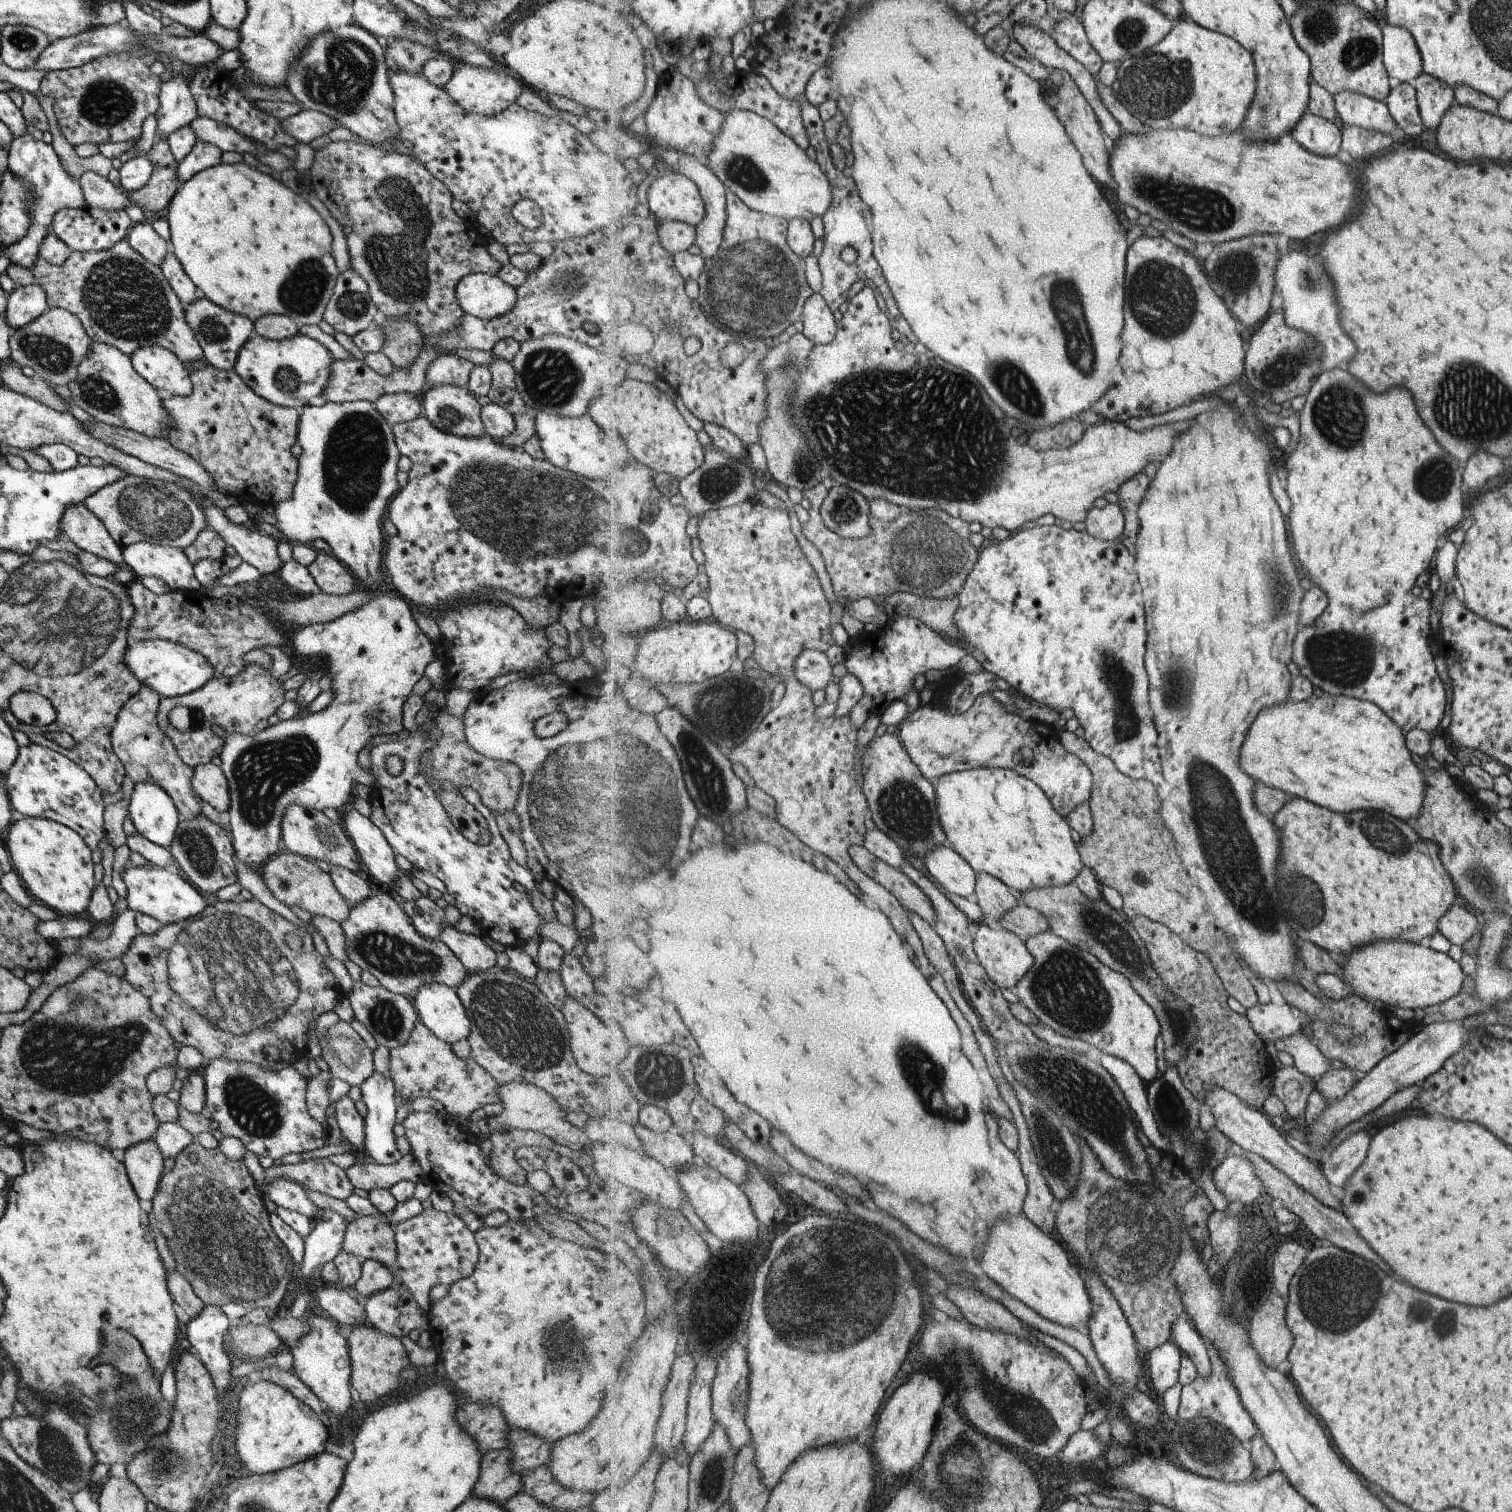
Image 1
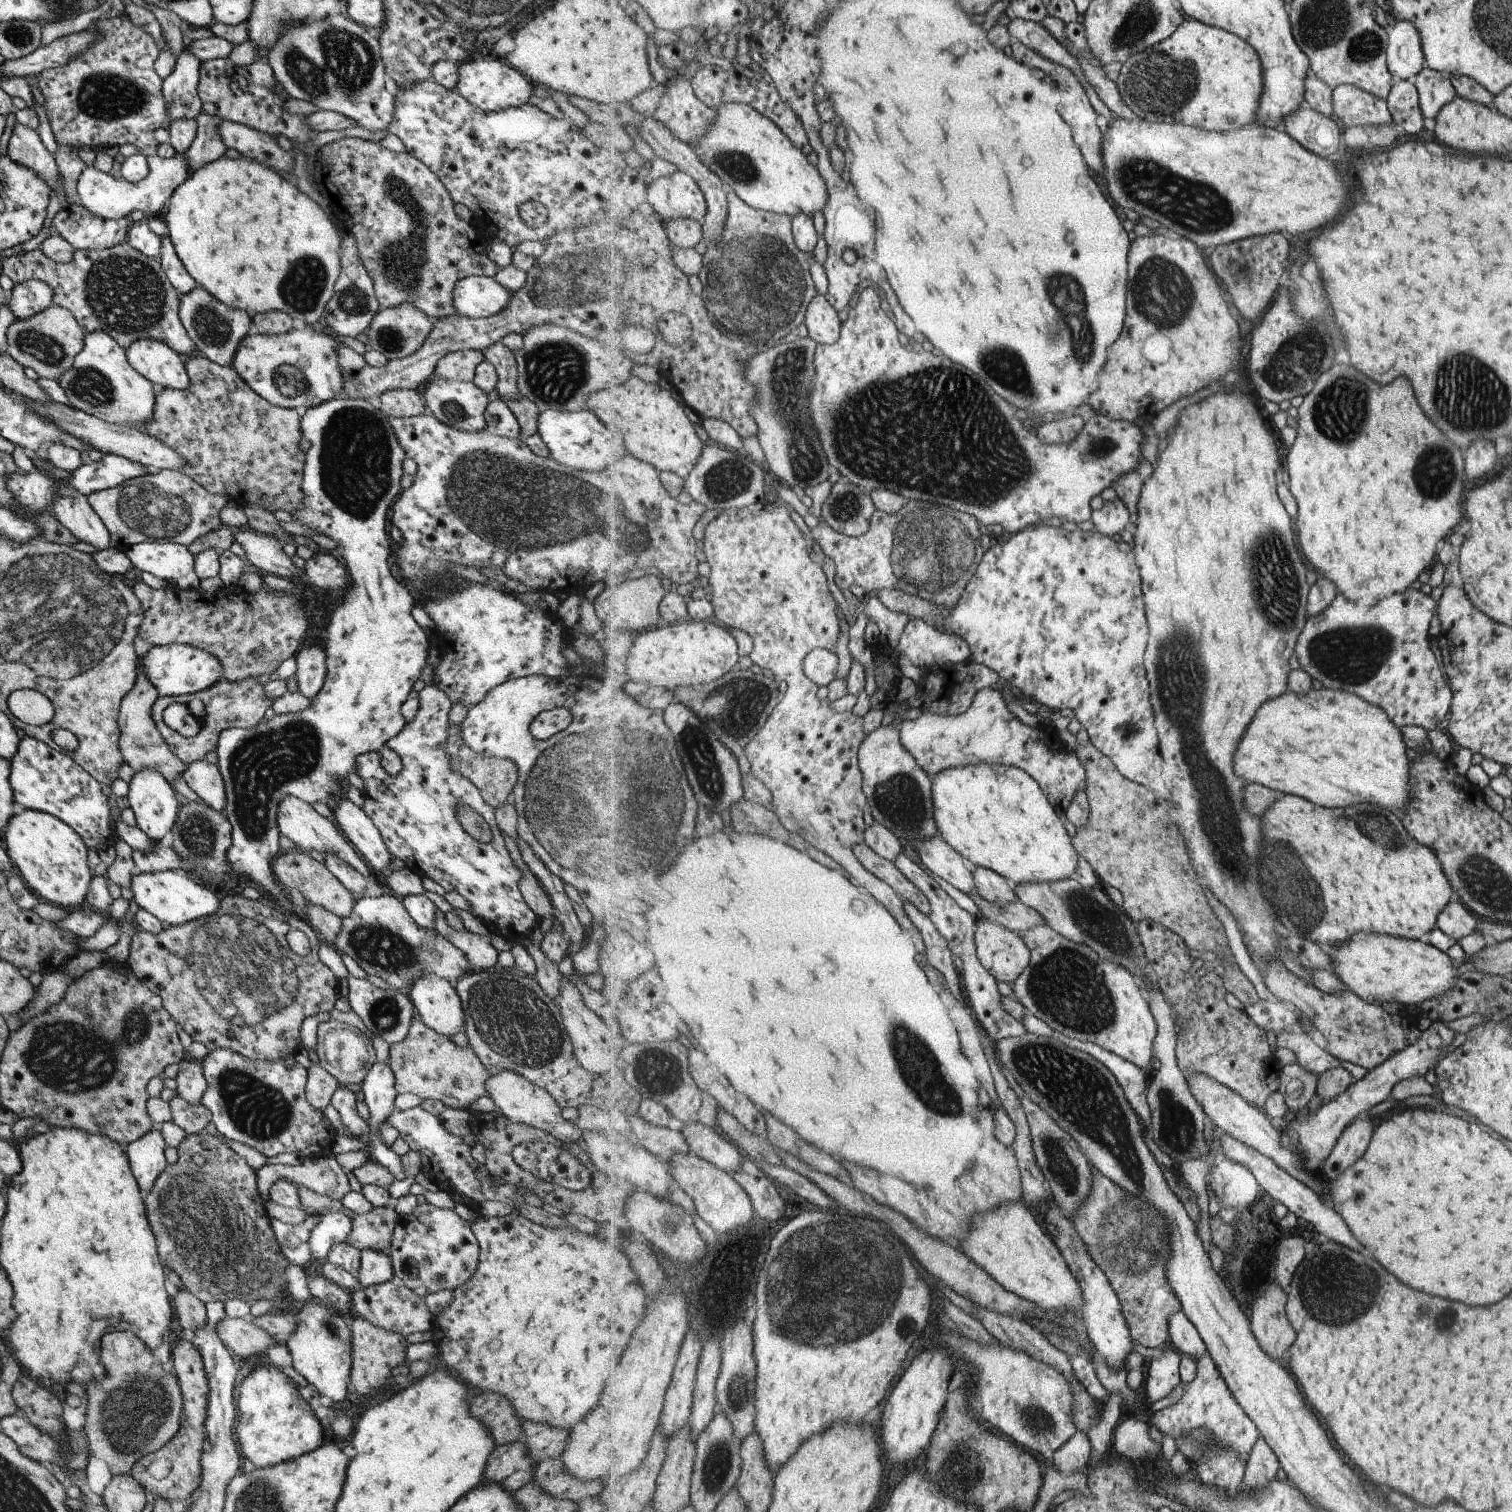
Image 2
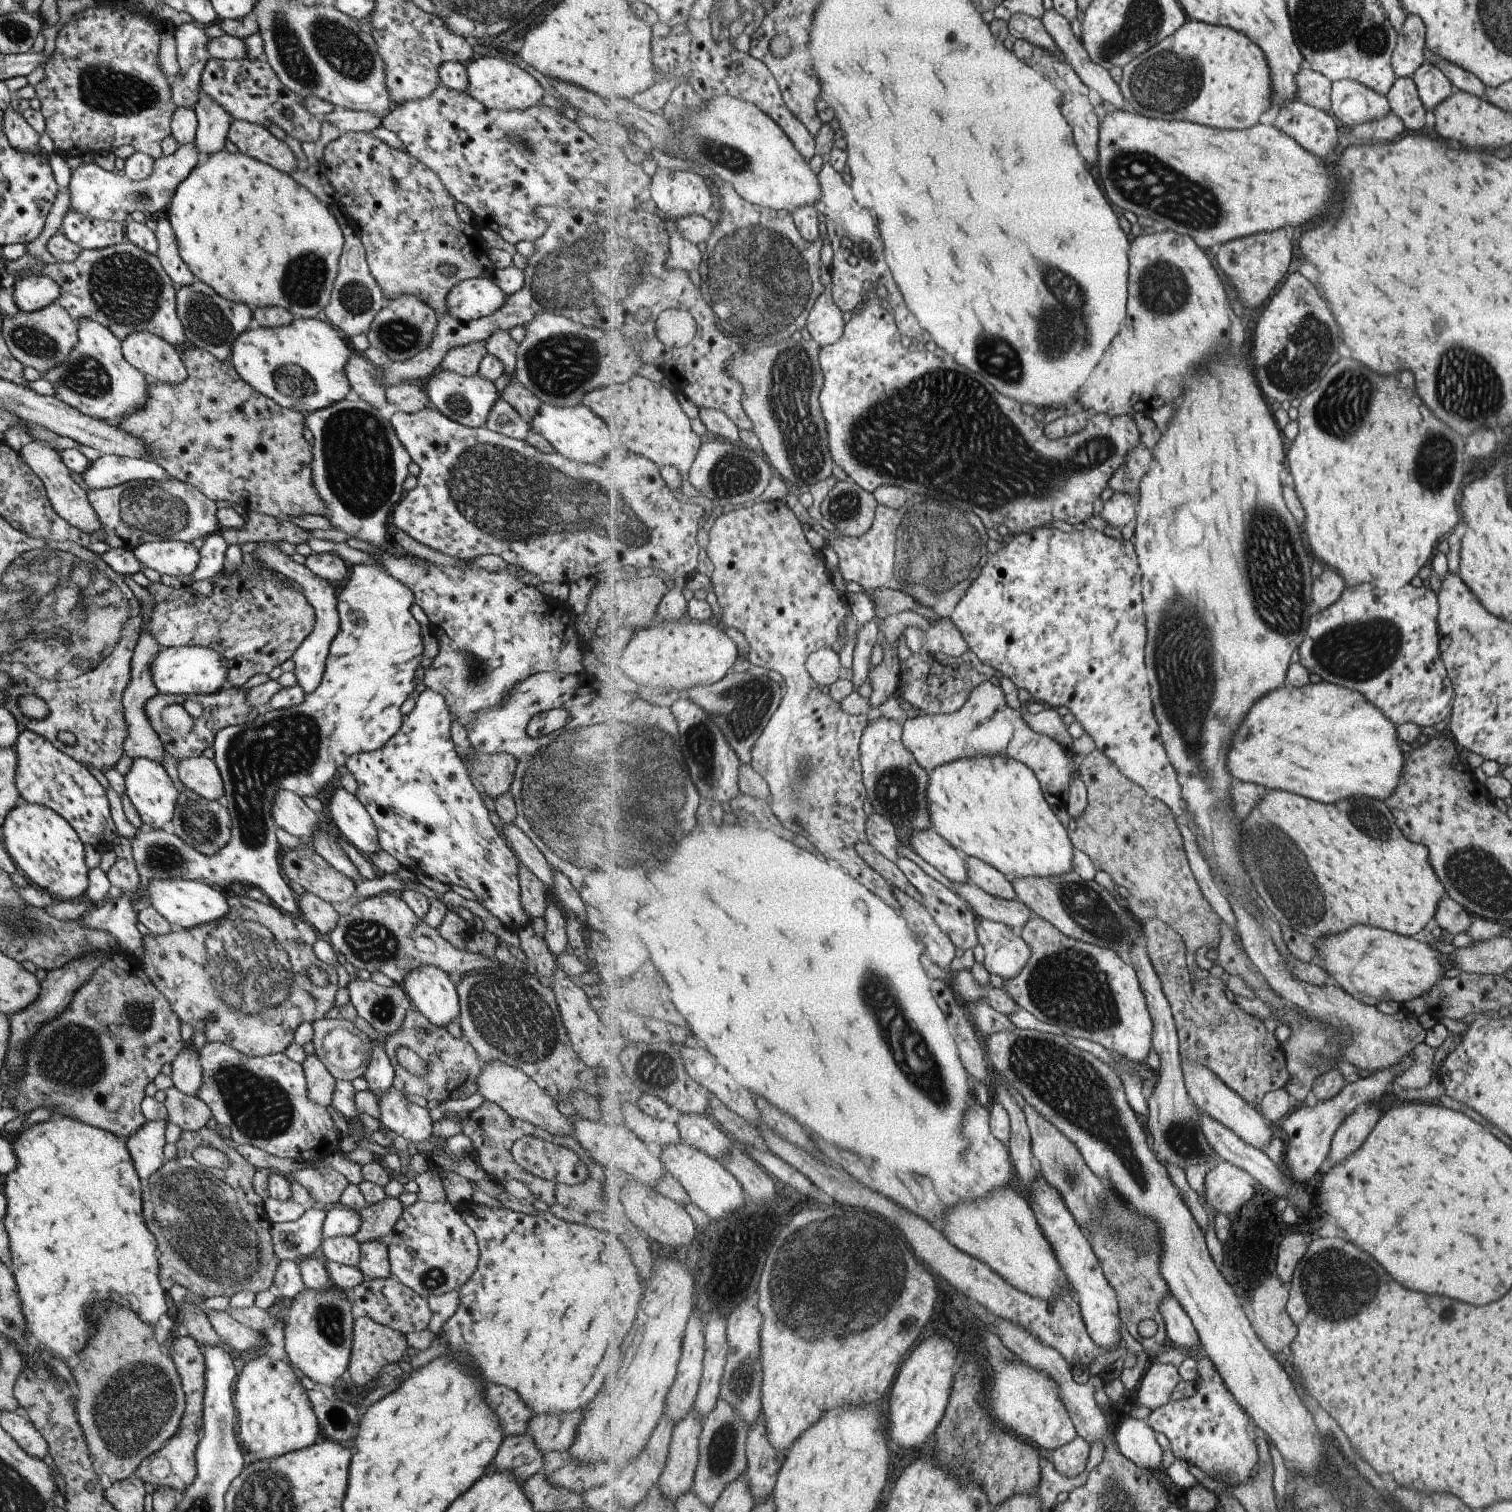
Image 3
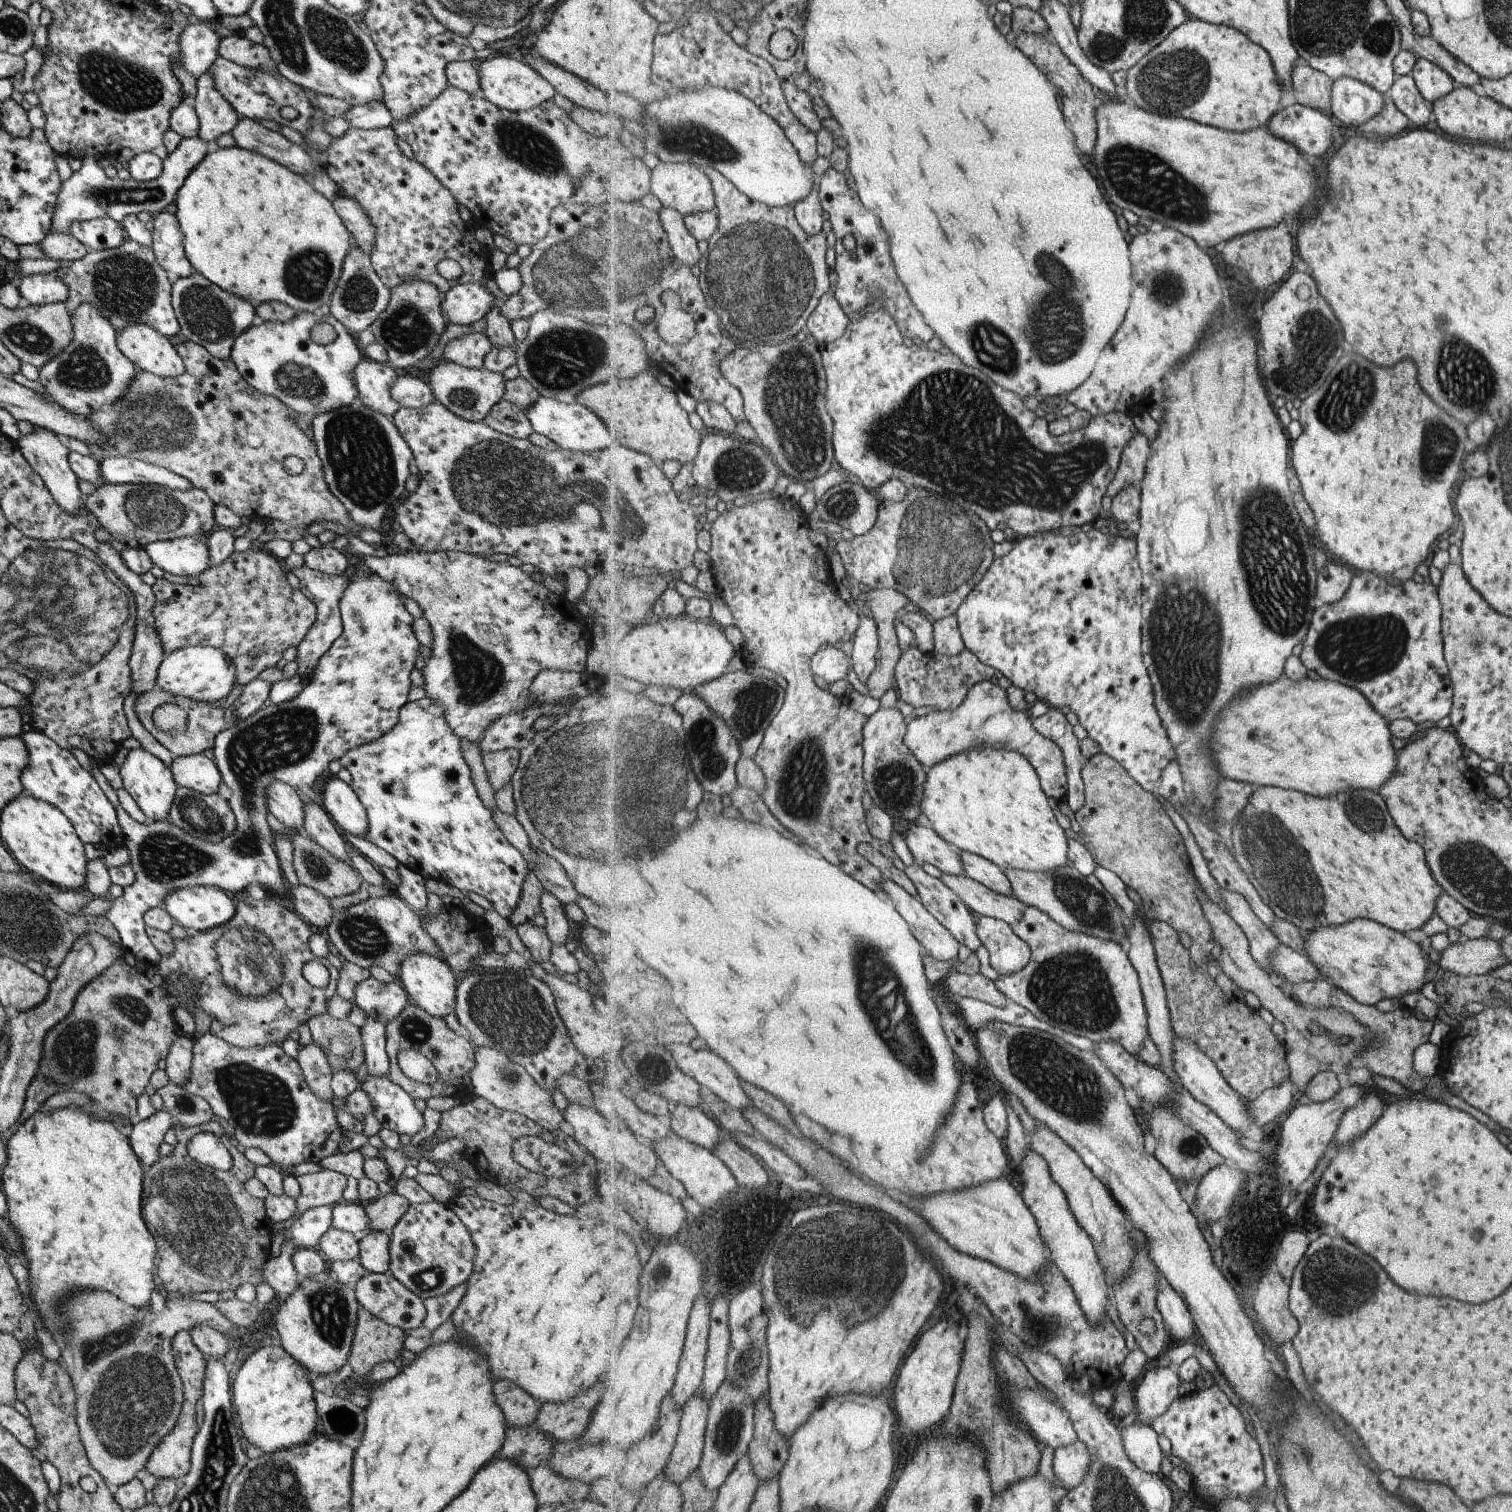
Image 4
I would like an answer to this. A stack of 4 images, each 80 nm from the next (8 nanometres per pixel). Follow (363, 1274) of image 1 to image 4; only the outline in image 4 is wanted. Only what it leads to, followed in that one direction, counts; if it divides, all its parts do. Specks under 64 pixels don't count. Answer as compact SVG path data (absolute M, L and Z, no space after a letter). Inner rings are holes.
M367 1232L358 1241L358 1262L369 1274L383 1274L389 1270L388 1236L384 1232Z

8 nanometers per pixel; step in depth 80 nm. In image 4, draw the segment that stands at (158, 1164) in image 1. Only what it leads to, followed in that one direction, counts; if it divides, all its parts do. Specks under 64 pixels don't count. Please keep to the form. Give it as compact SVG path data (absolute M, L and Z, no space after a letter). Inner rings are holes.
M161 1109L145 1120L132 1122L130 1129L126 1131L129 1147L143 1170L149 1168L160 1157L159 1145L172 1126L171 1116Z

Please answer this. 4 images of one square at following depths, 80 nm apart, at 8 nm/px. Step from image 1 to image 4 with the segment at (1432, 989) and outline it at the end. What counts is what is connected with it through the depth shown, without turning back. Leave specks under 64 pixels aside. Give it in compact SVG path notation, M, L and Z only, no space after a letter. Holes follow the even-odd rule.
M1358 918L1340 925L1316 927L1305 933L1306 955L1336 987L1344 990L1364 1005L1379 1004L1385 998L1399 998L1407 992L1421 990L1427 981L1427 968L1433 955L1424 953L1419 943L1407 938L1403 932L1385 926L1373 919Z

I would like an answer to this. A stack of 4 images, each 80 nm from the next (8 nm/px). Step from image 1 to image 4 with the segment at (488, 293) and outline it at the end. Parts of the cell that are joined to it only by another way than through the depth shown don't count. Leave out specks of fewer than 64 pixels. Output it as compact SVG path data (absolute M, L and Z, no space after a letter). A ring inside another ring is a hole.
M459 282L452 286L446 294L443 294L442 300L440 311L443 318L445 318L446 322L458 326L469 326L475 321L483 319L485 313L495 305L493 295L486 289L483 282Z

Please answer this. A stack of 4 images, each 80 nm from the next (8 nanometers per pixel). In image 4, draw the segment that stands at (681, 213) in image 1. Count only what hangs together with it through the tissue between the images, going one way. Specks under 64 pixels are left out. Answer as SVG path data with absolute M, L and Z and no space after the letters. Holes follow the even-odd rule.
M652 162L652 194L663 207L673 207L685 216L715 210L713 181L695 163Z

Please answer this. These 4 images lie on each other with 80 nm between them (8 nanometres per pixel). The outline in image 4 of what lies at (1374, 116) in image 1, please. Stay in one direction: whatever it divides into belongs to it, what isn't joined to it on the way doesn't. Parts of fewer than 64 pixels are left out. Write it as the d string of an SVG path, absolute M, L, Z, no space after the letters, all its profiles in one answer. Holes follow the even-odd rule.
M1356 78L1334 81L1330 112L1345 125L1356 130L1383 110L1386 98L1375 87Z

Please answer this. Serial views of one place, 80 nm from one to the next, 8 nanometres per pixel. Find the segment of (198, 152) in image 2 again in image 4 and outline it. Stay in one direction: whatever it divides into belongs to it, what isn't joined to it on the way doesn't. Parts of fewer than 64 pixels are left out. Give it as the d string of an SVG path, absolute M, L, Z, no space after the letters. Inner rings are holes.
M203 71L196 78L196 89L196 96L190 102L199 121L197 136L213 148L215 138L224 132L230 132L240 117L216 89L209 71Z

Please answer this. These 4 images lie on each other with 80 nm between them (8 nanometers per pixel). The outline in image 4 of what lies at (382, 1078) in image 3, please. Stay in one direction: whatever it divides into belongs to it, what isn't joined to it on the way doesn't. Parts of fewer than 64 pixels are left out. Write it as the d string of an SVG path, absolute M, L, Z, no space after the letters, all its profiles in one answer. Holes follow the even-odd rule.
M366 1018L363 1026L359 1028L361 1046L363 1046L364 1063L369 1076L388 1076L389 1060L384 1047L384 1025L377 1020Z

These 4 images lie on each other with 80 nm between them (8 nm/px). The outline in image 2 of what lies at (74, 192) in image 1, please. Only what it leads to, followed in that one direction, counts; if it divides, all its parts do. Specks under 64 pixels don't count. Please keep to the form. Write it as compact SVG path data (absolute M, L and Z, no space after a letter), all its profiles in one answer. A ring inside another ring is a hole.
M18 123L13 124L6 156L11 162L33 170L35 178L41 178L49 186L49 192L55 192L55 188L63 189L63 180L55 166L53 153L46 150L37 132L31 128Z

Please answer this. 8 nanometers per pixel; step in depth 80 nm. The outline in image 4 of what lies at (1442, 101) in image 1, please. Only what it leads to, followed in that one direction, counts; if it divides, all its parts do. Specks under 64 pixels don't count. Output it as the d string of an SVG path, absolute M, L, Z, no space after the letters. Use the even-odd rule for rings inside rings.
M1419 59L1412 75L1415 77L1421 94L1431 103L1434 103L1451 92L1454 79L1437 63L1427 59Z

